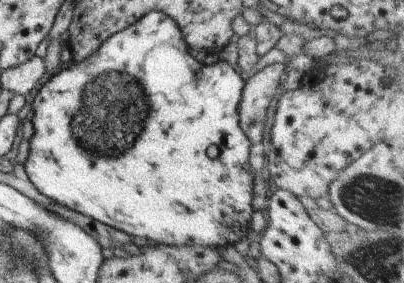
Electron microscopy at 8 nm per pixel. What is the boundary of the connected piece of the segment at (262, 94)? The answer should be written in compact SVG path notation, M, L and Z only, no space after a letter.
M285 63L271 64L251 74L244 83L238 105L238 122L251 146L261 145L267 108L273 106L273 98L280 94L279 83L288 69Z

